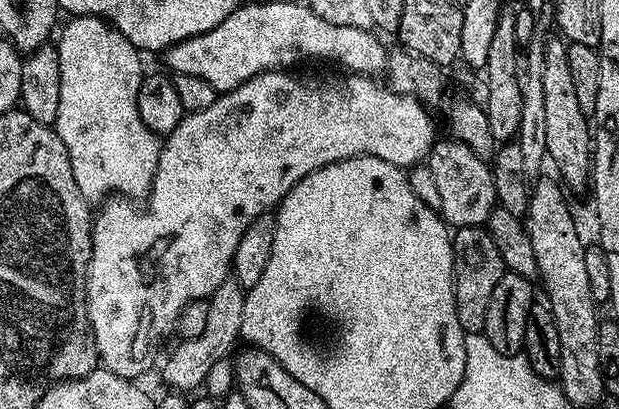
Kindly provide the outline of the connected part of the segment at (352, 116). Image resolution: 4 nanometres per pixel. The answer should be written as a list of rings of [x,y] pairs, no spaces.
[[[287,69],[262,71],[260,75],[254,75],[237,89],[222,92],[215,98],[213,105],[209,105],[209,109],[184,114],[182,121],[162,140],[159,148],[159,164],[151,182],[151,193],[145,199],[147,207],[139,207],[143,205],[127,197],[111,197],[106,200],[108,203],[100,211],[94,212],[89,240],[91,256],[88,257],[87,263],[85,259],[87,321],[91,328],[91,338],[95,340],[98,362],[114,375],[132,381],[140,378],[138,375],[146,369],[147,362],[151,359],[151,342],[155,338],[163,339],[167,334],[170,336],[174,332],[177,317],[181,309],[185,309],[185,305],[198,299],[207,299],[222,283],[228,282],[237,241],[241,241],[245,229],[249,229],[249,225],[257,217],[268,214],[272,208],[282,203],[284,197],[309,173],[313,173],[319,167],[328,167],[330,163],[339,163],[342,159],[354,159],[356,155],[372,155],[381,161],[389,161],[389,165],[394,167],[410,169],[422,164],[427,154],[431,152],[437,139],[435,123],[427,116],[430,115],[428,108],[418,99],[410,95],[400,95],[387,85],[378,87],[375,84],[378,82],[366,75],[339,73],[336,79],[298,79],[291,74],[295,73]]]

